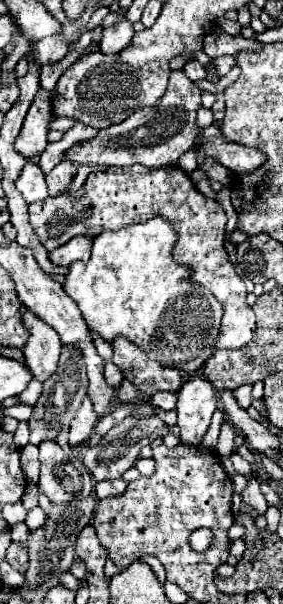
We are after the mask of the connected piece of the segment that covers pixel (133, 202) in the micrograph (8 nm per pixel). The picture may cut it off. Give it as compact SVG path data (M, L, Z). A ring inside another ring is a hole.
M140 164L126 168L110 166L106 170L88 174L84 182L84 196L60 194L56 198L48 196L36 204L30 204L30 224L42 246L50 252L74 236L96 238L106 230L120 230L126 224L146 222L154 216L168 220L178 234L176 246L172 250L174 260L182 266L188 266L190 280L208 288L224 308L220 334L212 350L216 352L246 346L254 338L256 318L252 308L246 304L246 286L236 274L224 248L226 214L216 200L204 196L194 186L182 168L162 166L152 170Z

